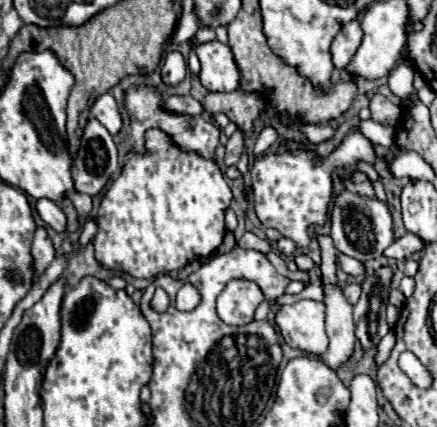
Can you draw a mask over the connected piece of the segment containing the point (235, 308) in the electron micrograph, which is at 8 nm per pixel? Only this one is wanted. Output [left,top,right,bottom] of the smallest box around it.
[217,279,263,325]

